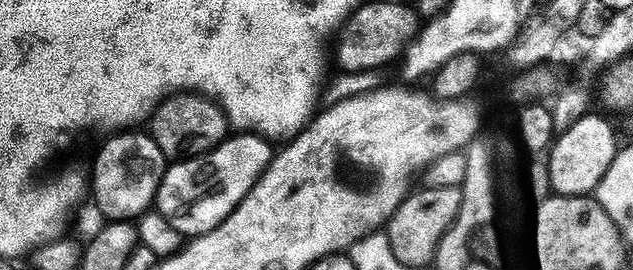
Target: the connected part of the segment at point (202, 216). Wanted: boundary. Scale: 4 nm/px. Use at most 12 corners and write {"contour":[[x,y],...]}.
{"contour":[[231,135],[168,163],[154,207],[184,237],[216,228],[272,158]]}

